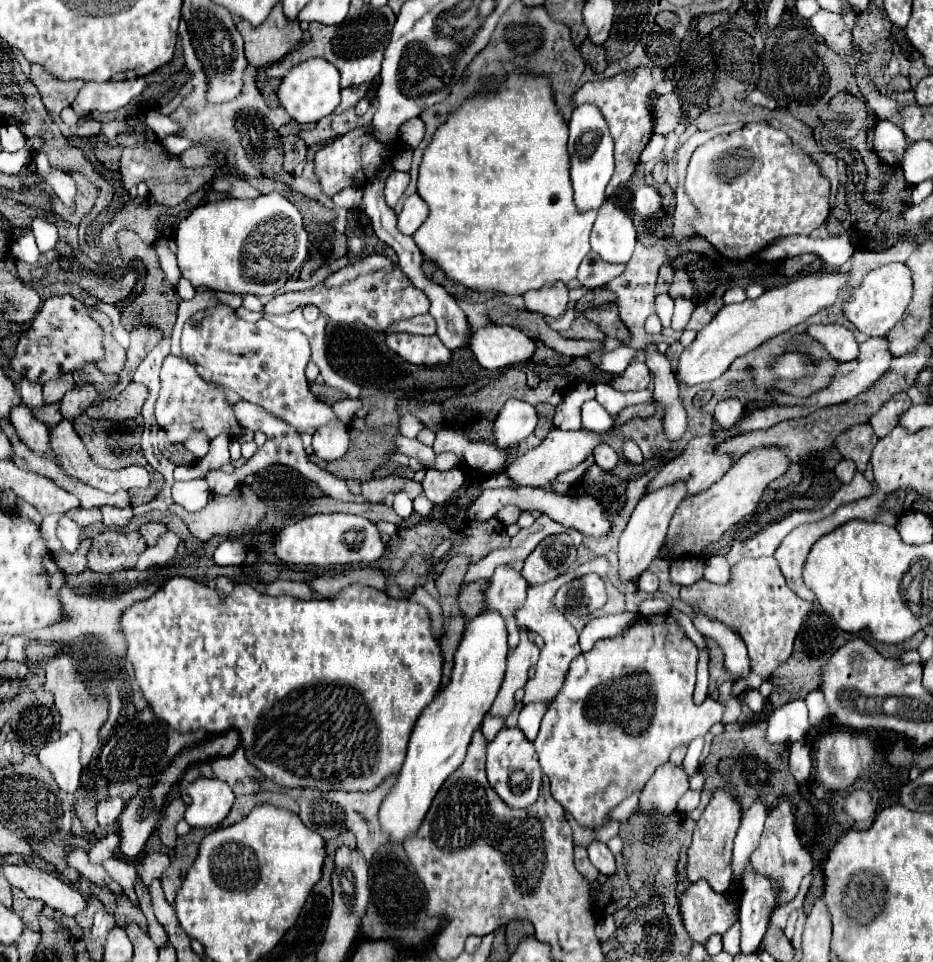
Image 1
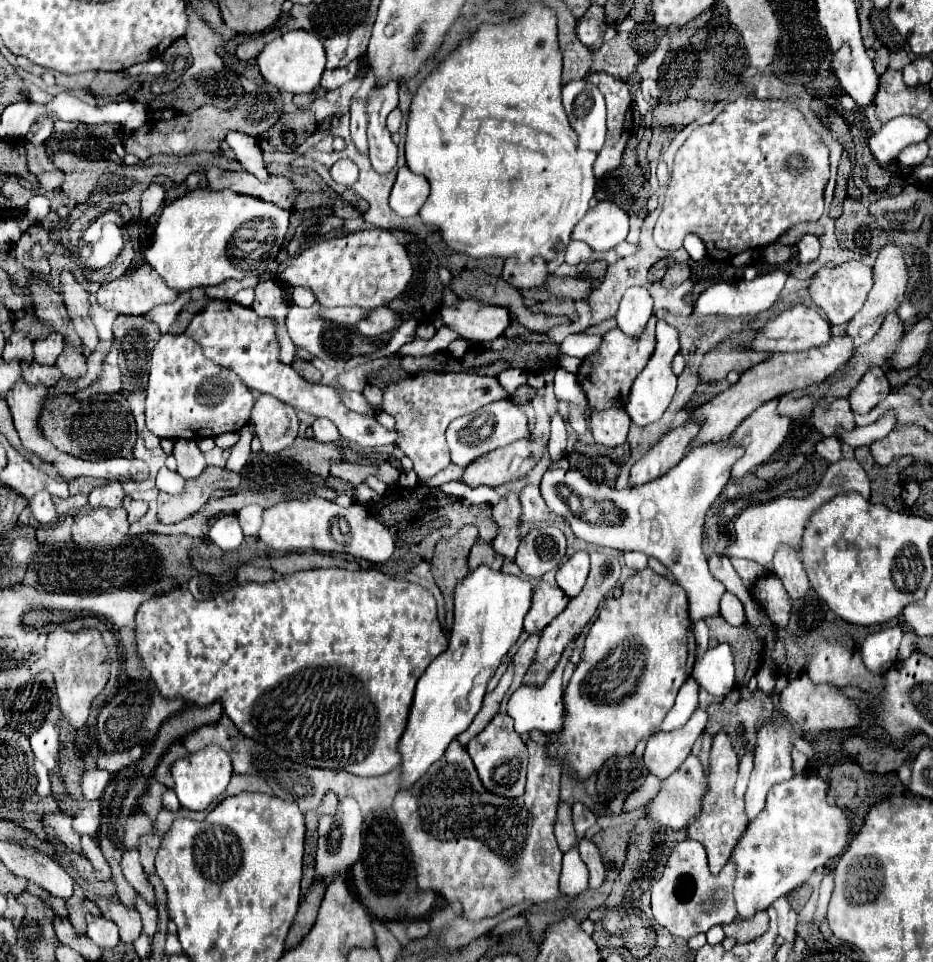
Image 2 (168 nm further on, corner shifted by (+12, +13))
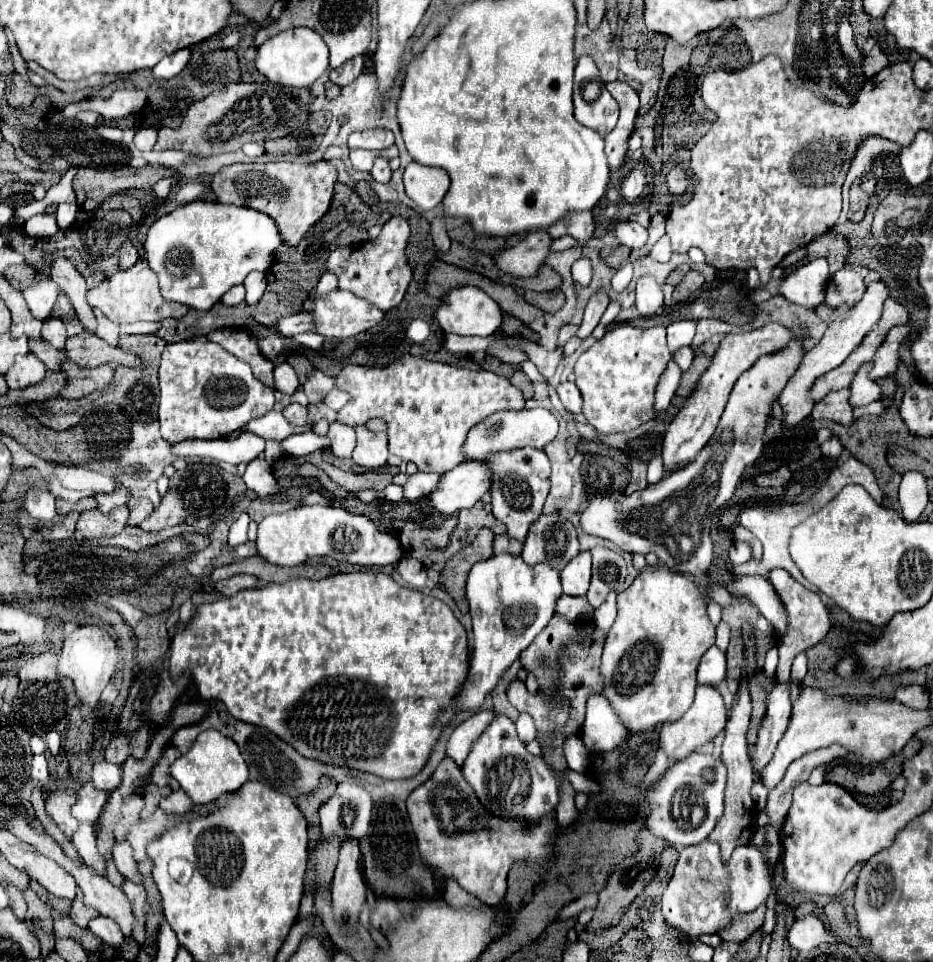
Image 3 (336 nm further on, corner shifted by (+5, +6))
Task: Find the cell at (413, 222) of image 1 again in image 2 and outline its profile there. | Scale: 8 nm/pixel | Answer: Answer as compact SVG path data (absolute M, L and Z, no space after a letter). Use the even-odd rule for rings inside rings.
M404 165L398 169L398 177L390 195L390 207L400 217L412 217L424 205L428 193L430 193L430 183L424 179L424 175L416 175Z

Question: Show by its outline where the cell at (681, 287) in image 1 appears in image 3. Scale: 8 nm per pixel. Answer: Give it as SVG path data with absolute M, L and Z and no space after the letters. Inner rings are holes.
M689 270L687 274L685 274L685 278L681 280L681 284L679 286L675 286L675 290L673 290L673 300L677 300L677 302L683 302L683 300L687 300L695 290L699 290L701 286L703 286L703 274L701 272L695 272L695 270Z

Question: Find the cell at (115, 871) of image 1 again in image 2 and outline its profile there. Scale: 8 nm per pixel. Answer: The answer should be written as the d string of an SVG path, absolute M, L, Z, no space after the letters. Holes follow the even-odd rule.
M84 835L80 839L80 843L82 843L82 855L92 863L92 867L96 871L96 877L102 879L102 881L108 881L110 879L110 867L106 863L106 859L104 859L104 855L102 855L96 839Z

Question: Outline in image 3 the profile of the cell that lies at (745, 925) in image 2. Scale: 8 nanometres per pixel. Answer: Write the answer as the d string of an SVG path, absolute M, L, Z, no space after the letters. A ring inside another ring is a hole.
M759 906L759 910L753 910L751 914L739 914L739 918L735 918L735 922L727 930L719 930L719 936L729 942L743 942L755 930L759 930L763 922L765 922L765 906Z

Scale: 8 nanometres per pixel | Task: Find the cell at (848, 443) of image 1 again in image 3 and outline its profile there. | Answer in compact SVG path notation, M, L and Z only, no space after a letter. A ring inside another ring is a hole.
M849 390L827 394L821 402L815 404L811 418L813 420L831 420L843 426L851 426L855 418L853 418L853 408L849 404Z

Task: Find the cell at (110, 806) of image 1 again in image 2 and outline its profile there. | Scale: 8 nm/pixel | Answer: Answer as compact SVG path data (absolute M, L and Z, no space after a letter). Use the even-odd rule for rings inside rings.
M90 769L90 771L84 771L82 775L82 791L84 791L84 797L86 799L100 799L106 785L110 781L110 775L108 771L104 769Z

